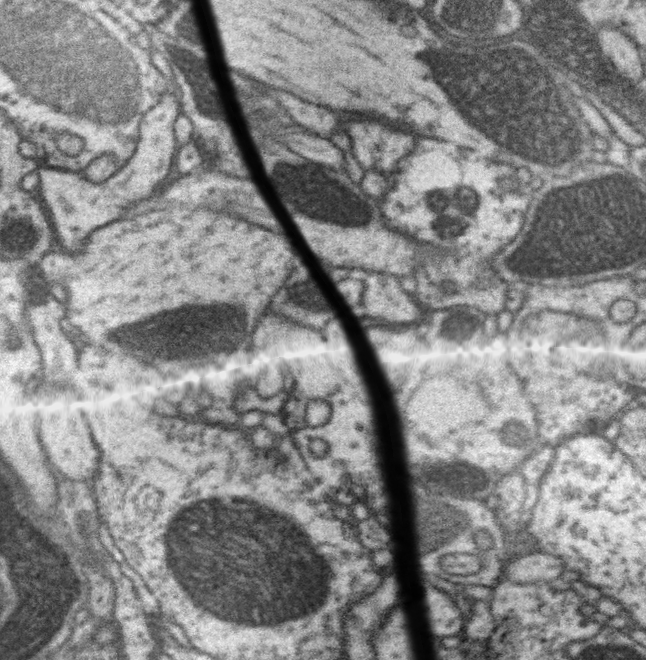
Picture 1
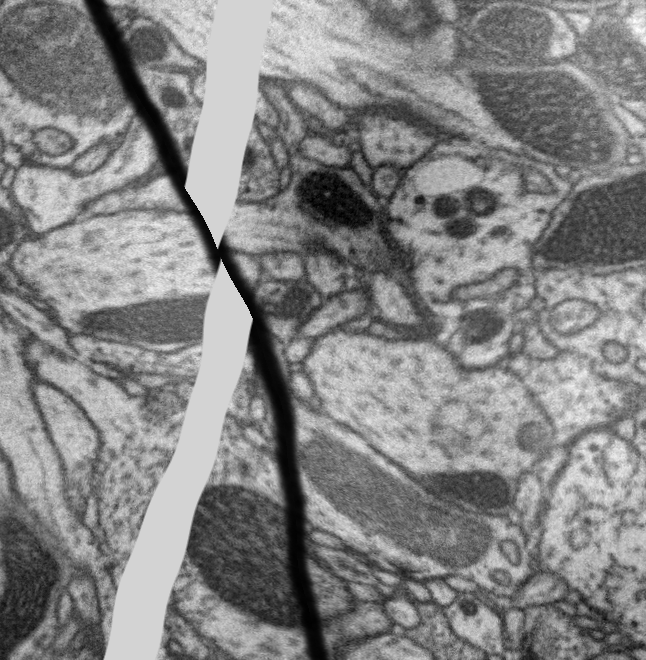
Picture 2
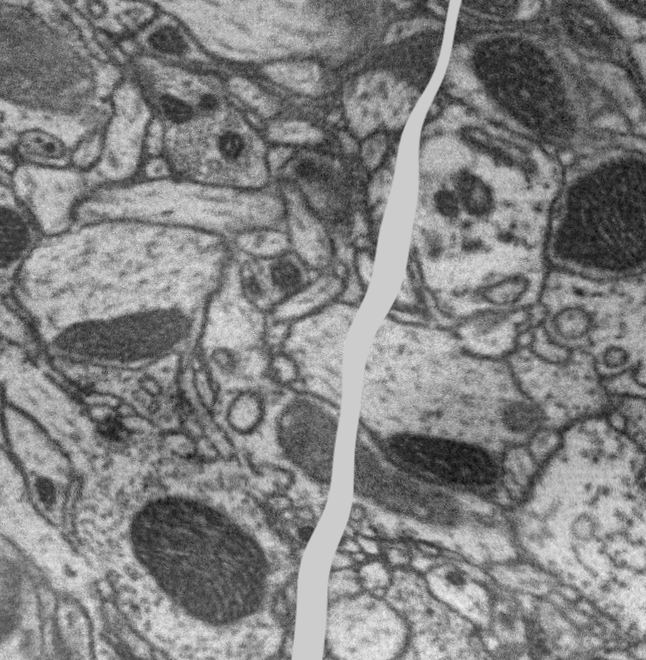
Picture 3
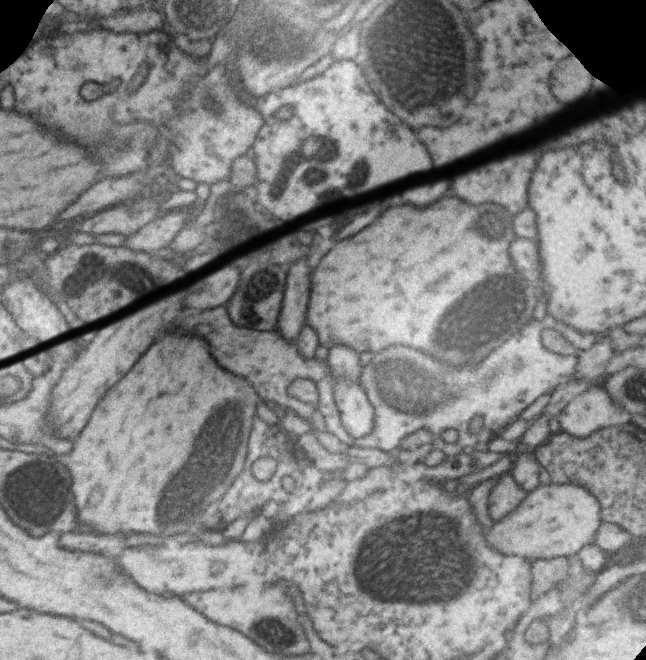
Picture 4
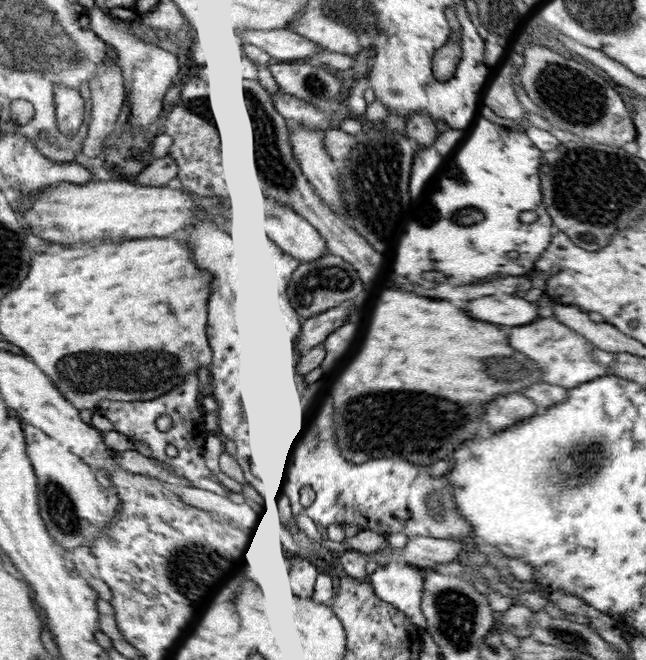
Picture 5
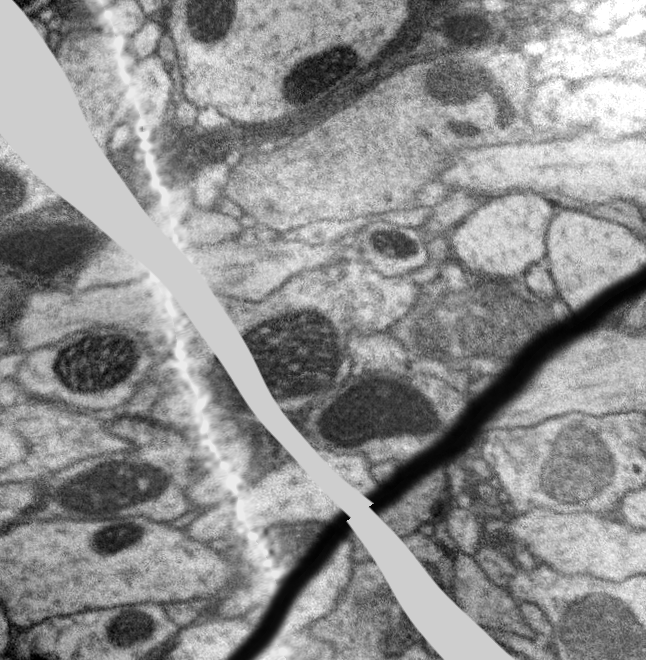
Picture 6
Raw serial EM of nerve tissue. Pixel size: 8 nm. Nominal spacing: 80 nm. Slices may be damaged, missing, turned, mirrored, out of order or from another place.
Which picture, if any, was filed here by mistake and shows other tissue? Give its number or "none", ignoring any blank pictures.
6

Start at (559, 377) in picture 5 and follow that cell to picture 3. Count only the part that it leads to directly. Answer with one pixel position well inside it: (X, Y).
(568, 390)

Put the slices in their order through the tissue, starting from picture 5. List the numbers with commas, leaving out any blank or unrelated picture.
5, 4, 3, 2, 1

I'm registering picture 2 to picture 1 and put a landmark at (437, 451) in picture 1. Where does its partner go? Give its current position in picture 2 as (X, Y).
(470, 469)

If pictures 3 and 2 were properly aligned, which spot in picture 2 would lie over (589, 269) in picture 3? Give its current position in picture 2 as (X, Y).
(584, 258)

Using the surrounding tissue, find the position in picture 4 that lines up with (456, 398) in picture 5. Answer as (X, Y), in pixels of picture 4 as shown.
(488, 273)

